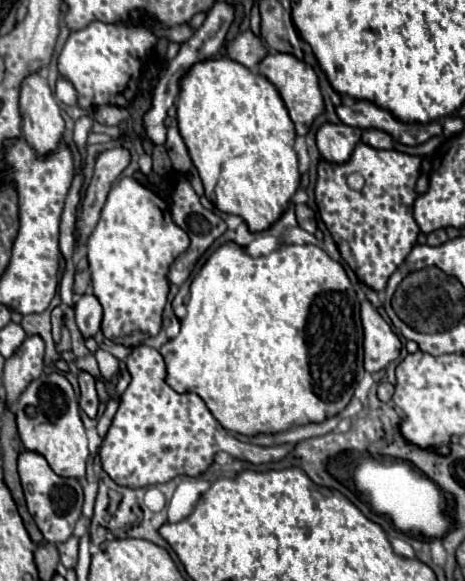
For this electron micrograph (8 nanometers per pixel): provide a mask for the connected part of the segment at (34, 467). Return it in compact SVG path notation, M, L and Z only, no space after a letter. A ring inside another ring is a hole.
M33 452L19 454L19 478L21 478L23 492L25 492L27 508L33 516L35 524L43 532L45 540L51 544L65 542L73 534L73 528L81 516L81 506L83 506L81 484L75 478L65 480L65 478L53 474L53 470L45 462L45 458L41 458L39 454L33 454Z

